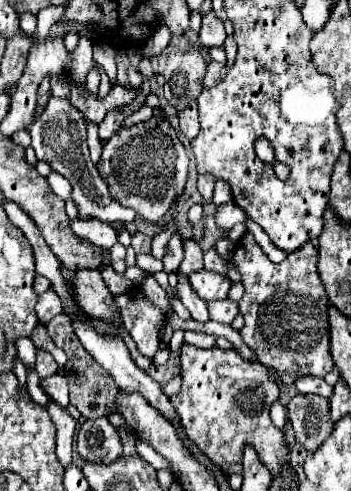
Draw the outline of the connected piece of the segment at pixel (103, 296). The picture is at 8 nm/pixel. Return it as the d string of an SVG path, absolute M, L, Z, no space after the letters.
M83 269L83 271L75 273L75 277L71 279L71 287L75 293L77 305L83 309L83 313L87 317L113 321L117 325L121 323L113 295L109 293L109 289L101 277L101 271Z

